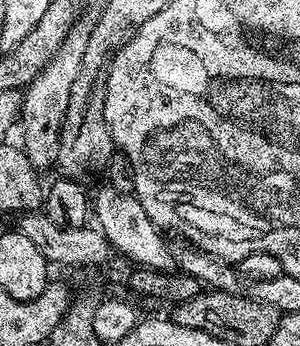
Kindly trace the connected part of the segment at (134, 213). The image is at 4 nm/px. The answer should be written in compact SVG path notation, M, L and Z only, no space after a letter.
M107 184L101 186L101 190L94 194L94 222L112 245L113 251L145 270L171 271L172 250L164 239L167 237L159 226L153 224L150 216L146 216L146 208L142 208L135 193L123 194Z

